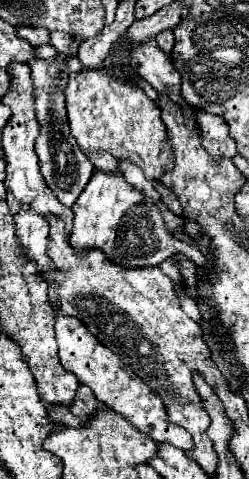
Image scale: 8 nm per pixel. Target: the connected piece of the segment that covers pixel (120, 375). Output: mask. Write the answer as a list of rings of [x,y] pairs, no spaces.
[[[48,281],[48,301],[56,319],[54,331],[56,331],[58,357],[62,367],[74,373],[82,385],[88,385],[92,389],[98,401],[106,403],[110,409],[114,409],[124,419],[128,419],[132,427],[136,427],[140,433],[150,435],[156,443],[170,443],[178,449],[192,449],[192,439],[188,431],[168,423],[162,399],[154,395],[132,371],[126,371],[120,359],[108,347],[104,347],[76,317],[60,315],[60,299],[56,297],[56,285],[58,285],[56,281]]]

